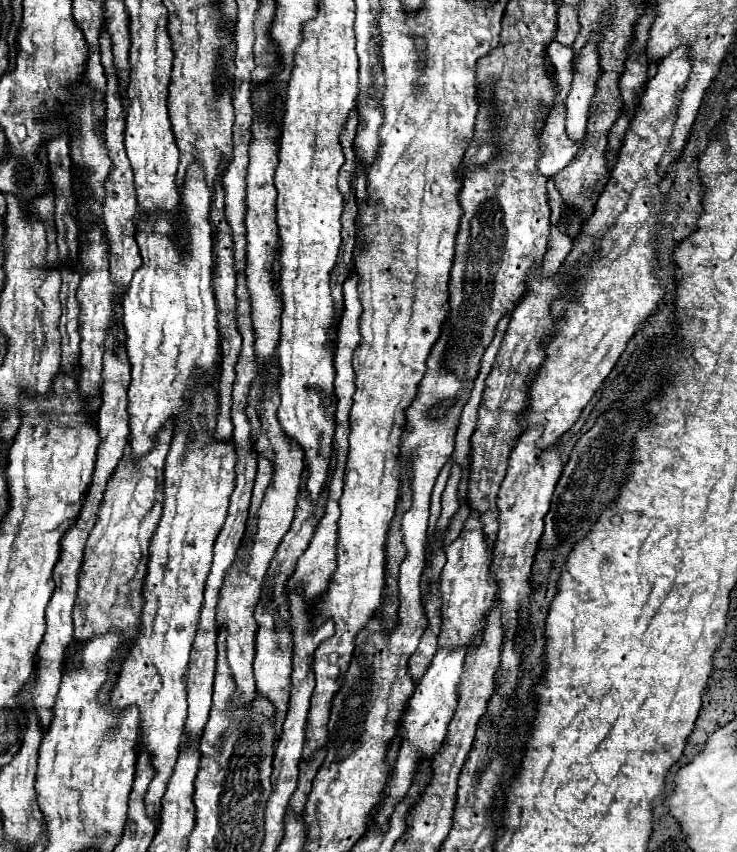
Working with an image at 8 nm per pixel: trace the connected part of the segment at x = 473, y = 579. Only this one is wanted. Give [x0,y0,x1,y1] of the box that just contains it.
[439,509,497,647]

